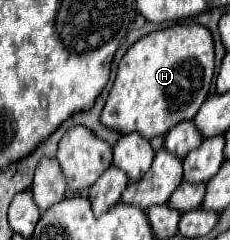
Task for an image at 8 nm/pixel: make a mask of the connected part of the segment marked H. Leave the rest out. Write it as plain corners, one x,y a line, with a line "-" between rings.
176,25
166,27
138,39
122,57
116,73
114,87
102,109
102,125
120,133
140,133
146,139
166,135
176,123
194,119
200,105
206,101
214,75
214,41
204,25

